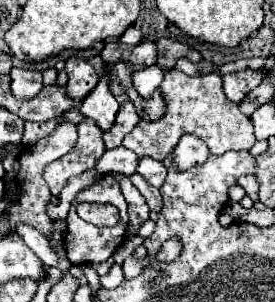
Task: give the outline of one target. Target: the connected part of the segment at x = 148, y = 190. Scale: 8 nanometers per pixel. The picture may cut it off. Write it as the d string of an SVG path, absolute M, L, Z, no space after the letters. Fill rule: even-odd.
M131 175L131 183L141 191L141 195L145 197L147 205L151 207L151 211L161 211L163 203L161 203L161 195L159 195L157 187L153 187L151 183L147 183L141 175Z

